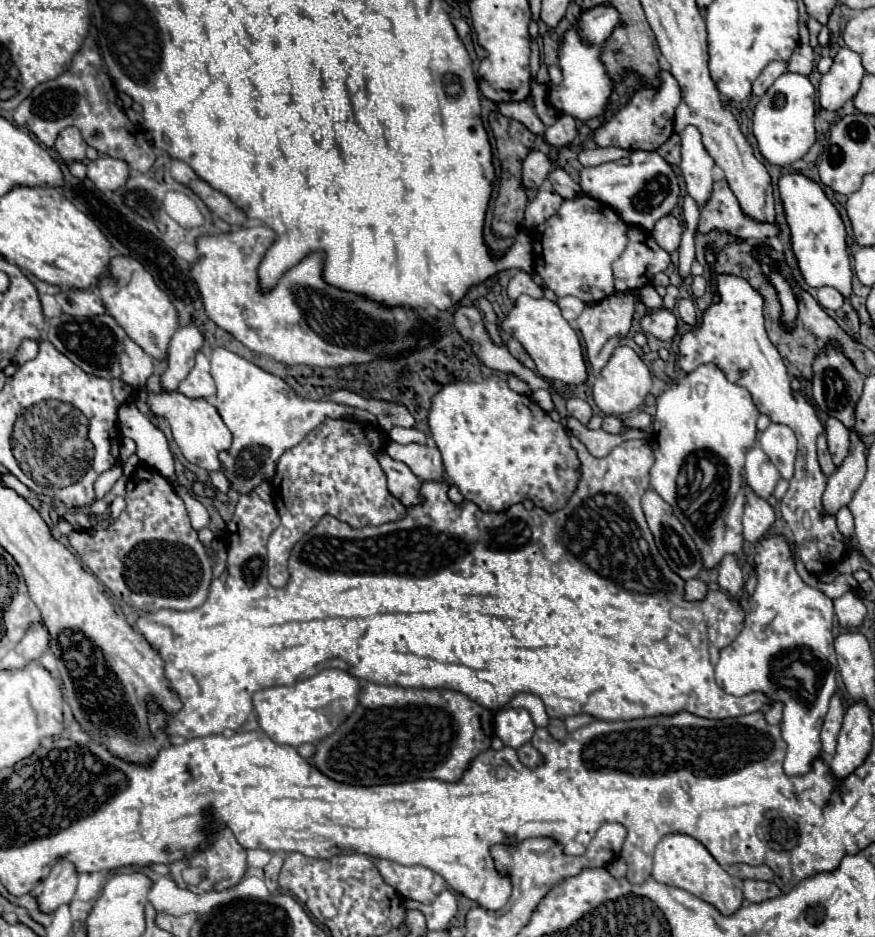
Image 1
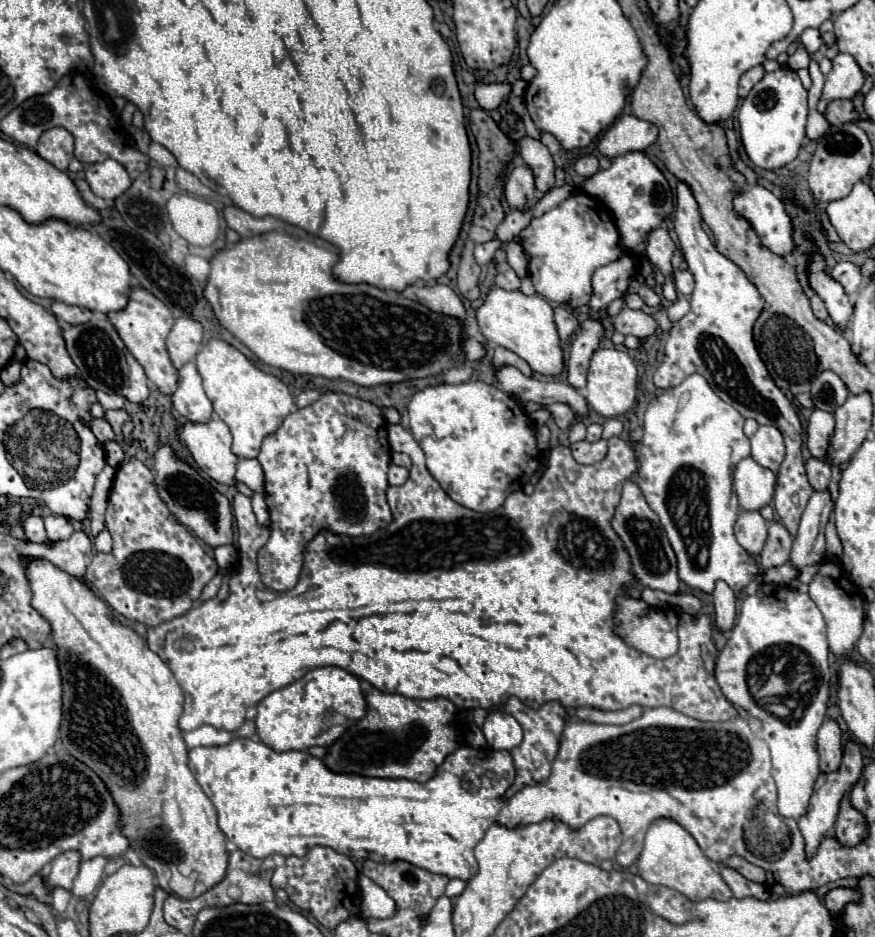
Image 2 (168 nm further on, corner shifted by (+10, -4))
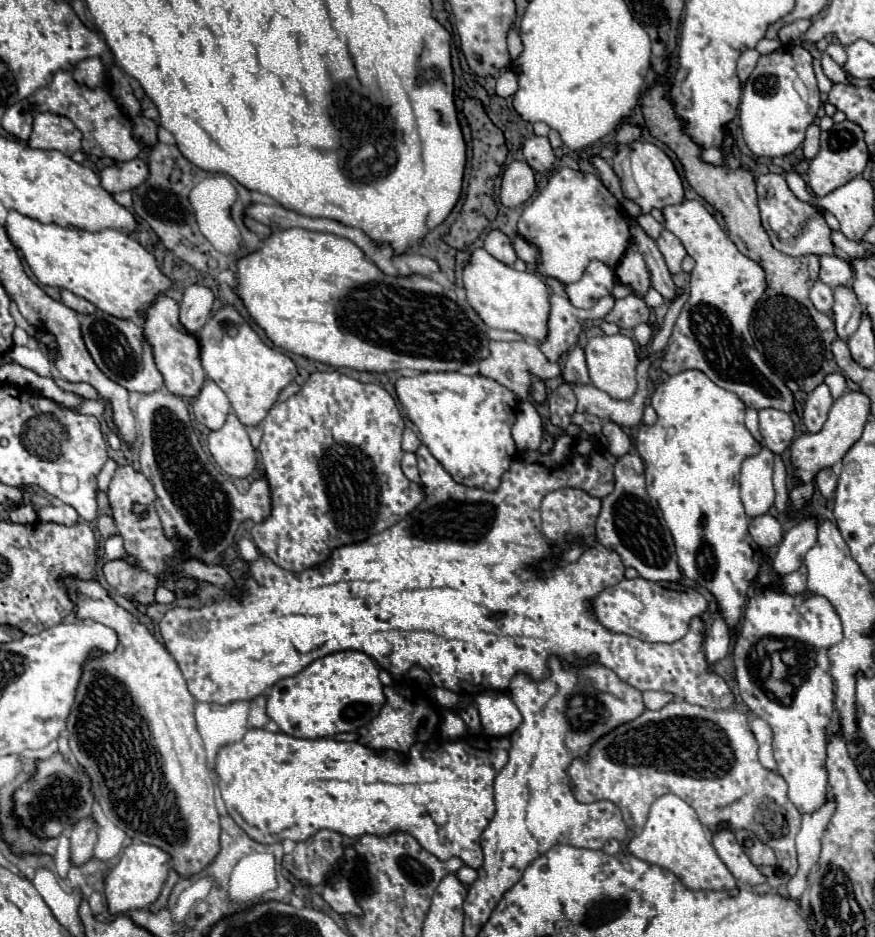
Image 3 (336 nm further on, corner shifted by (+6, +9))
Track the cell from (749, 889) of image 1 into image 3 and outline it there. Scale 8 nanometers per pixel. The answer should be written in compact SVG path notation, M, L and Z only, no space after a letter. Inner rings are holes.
M721 829L713 835L713 847L719 853L721 861L727 865L727 869L733 873L733 877L741 885L761 885L767 881L763 873L751 863L751 859L745 855L743 847L735 841L735 835L727 829Z

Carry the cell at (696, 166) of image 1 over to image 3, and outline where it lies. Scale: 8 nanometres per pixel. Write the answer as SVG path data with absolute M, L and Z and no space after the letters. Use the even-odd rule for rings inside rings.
M683 201L679 205L665 207L663 215L665 229L681 239L697 265L691 271L691 297L683 305L673 335L663 351L661 369L667 375L675 375L685 369L699 369L715 385L737 393L747 407L773 407L793 413L791 389L765 365L763 357L753 347L753 337L749 333L751 313L765 289L763 267L739 253L735 243L729 241L725 231L699 201Z

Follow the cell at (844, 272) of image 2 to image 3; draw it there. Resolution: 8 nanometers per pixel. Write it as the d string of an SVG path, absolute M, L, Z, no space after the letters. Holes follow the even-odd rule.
M823 255L821 257L821 273L819 279L831 287L847 285L855 277L853 267L847 259L837 255Z

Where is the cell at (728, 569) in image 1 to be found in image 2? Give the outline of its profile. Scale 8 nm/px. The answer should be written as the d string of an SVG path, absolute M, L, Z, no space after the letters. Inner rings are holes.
M717 582L713 592L713 604L715 604L715 624L721 632L727 632L735 624L737 614L737 602L733 590L725 582Z

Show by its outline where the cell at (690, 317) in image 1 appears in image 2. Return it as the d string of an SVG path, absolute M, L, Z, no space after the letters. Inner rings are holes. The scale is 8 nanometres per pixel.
M655 228L647 236L647 258L665 276L663 296L669 302L677 300L677 292L675 292L675 284L673 284L673 264L671 264L673 252L675 252L675 242L671 240L671 236L669 236L669 232L665 228Z

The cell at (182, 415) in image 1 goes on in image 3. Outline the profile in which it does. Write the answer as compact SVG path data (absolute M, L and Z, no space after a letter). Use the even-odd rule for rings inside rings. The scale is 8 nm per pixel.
M235 413L227 415L227 421L221 429L209 431L207 447L217 465L231 477L247 477L257 467L257 455L251 447L247 429L239 423Z

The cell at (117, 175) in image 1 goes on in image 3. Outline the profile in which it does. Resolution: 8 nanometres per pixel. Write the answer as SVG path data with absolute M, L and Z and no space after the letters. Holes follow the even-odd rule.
M131 159L131 161L115 161L115 165L103 167L99 171L99 179L105 191L109 193L121 193L129 191L137 185L141 185L149 175L147 163L141 159Z

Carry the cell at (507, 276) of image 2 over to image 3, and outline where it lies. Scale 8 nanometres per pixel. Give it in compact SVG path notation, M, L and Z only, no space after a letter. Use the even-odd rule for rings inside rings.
M491 231L485 239L485 249L499 261L503 261L505 265L513 265L517 261L517 255L513 251L511 239L507 235L503 235L501 231Z

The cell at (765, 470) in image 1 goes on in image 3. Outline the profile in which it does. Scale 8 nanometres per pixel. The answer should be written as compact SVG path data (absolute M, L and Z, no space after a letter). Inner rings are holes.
M761 449L743 461L741 467L741 501L749 517L763 515L773 505L773 453Z

